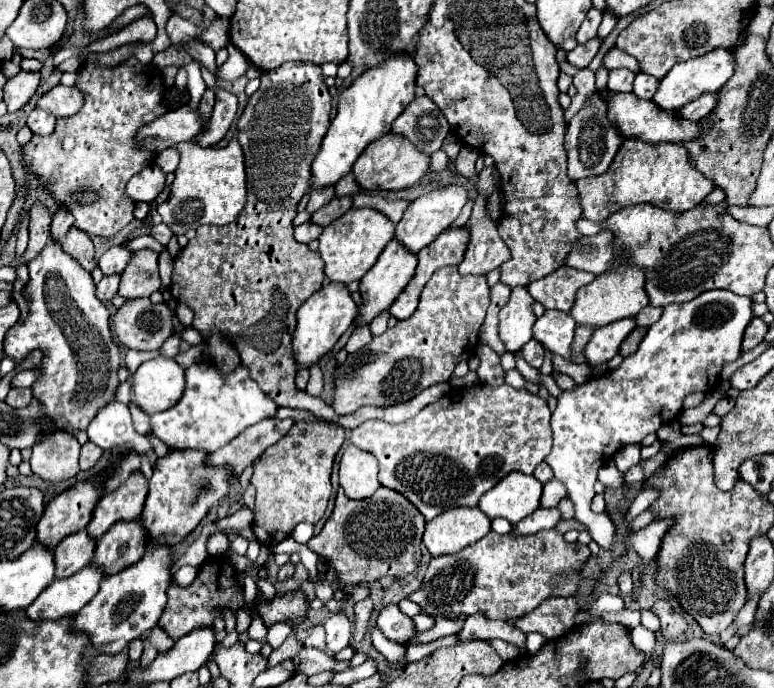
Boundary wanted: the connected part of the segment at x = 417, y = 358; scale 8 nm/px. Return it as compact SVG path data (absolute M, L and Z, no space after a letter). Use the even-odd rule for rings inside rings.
M452 265L440 267L422 289L420 305L412 317L398 321L396 327L386 329L380 337L372 337L372 341L364 347L364 351L350 353L344 363L334 367L334 373L332 373L334 397L330 403L332 409L338 415L350 415L364 405L390 407L390 405L410 401L430 385L448 381L450 375L454 373L454 367L464 357L472 355L472 351L476 351L478 329L484 321L488 305L490 305L490 285L486 283L484 275L464 277L458 273L458 267L452 267Z

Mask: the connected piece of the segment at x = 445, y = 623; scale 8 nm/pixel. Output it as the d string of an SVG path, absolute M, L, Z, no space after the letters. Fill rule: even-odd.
M458 617L458 619L436 619L436 625L426 631L426 633L418 633L412 641L408 643L428 643L428 641L434 641L438 637L444 637L444 635L452 635L452 633L458 633L462 627L464 627L464 619L466 617Z

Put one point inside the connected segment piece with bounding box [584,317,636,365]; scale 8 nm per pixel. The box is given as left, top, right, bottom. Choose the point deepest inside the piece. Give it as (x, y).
(603, 345)

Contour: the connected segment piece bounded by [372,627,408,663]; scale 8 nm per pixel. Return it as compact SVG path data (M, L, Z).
M378 627L372 629L372 643L374 647L392 663L404 663L406 659L406 645L404 643L394 643L394 641L388 641L382 631Z

